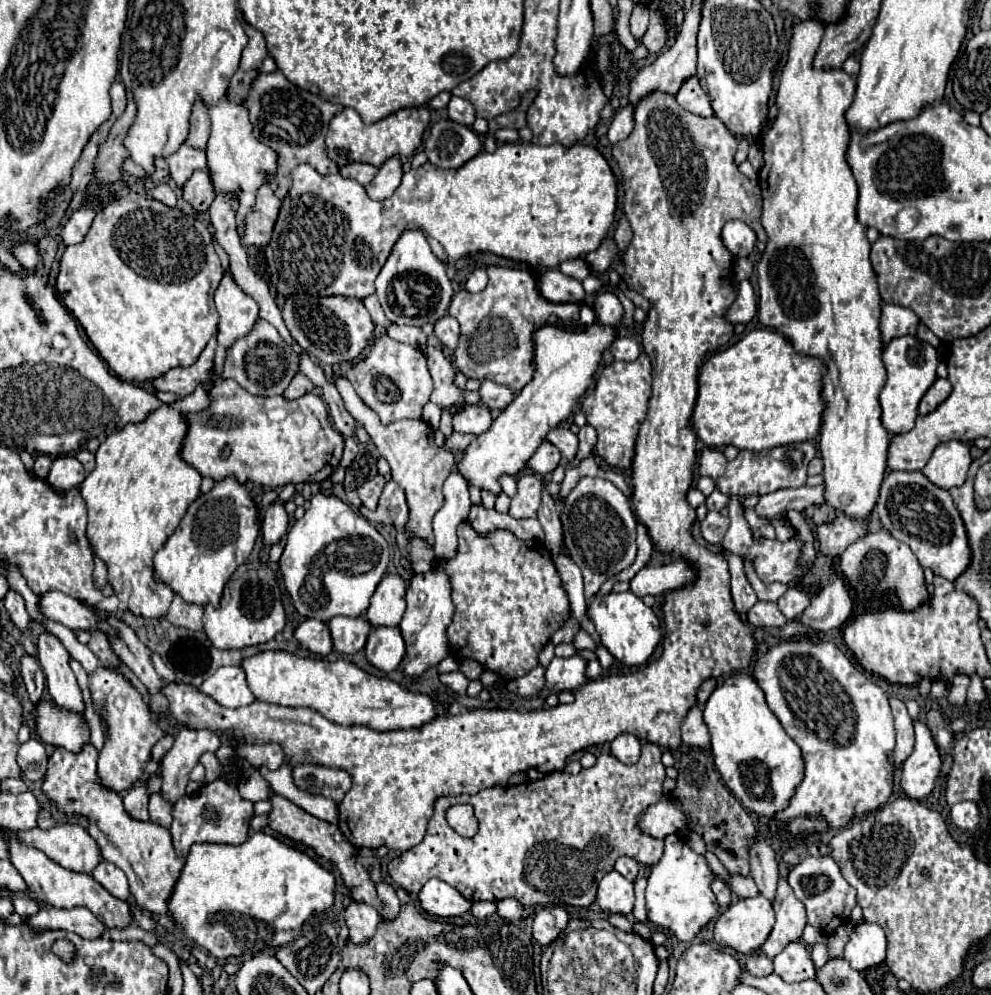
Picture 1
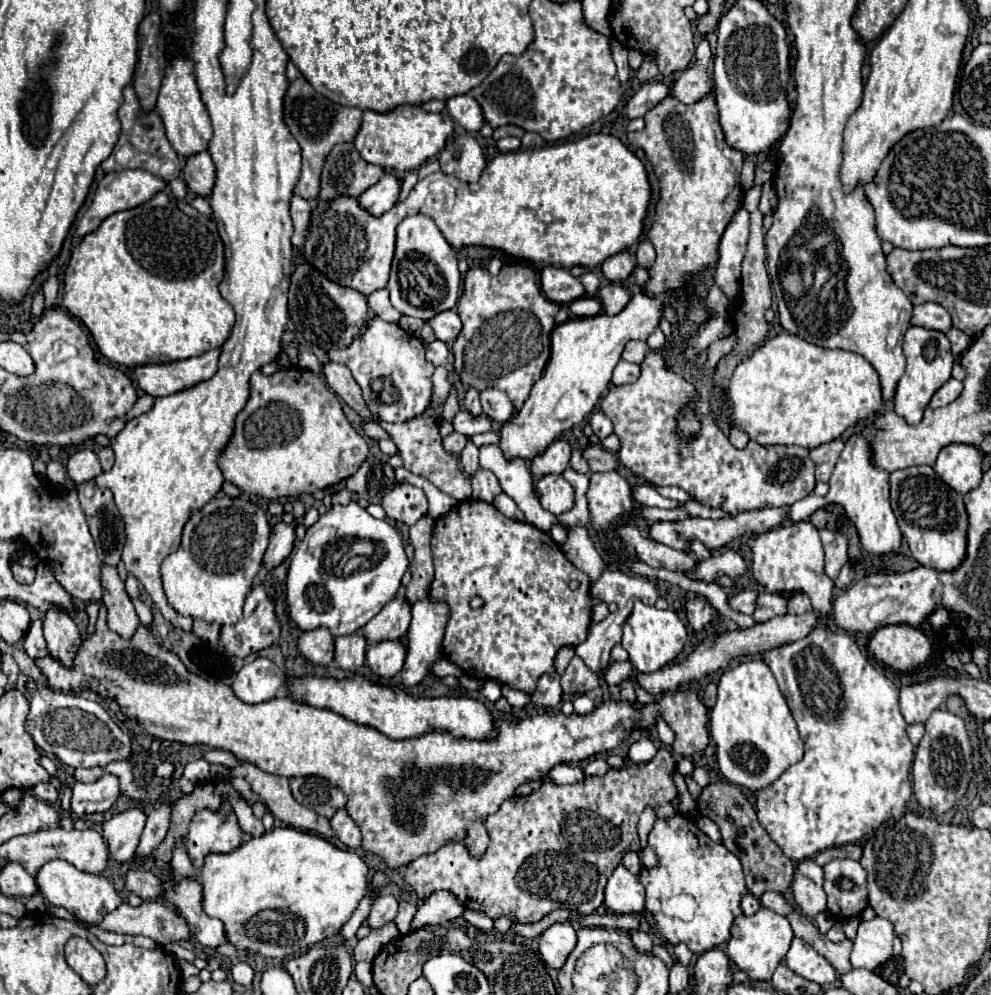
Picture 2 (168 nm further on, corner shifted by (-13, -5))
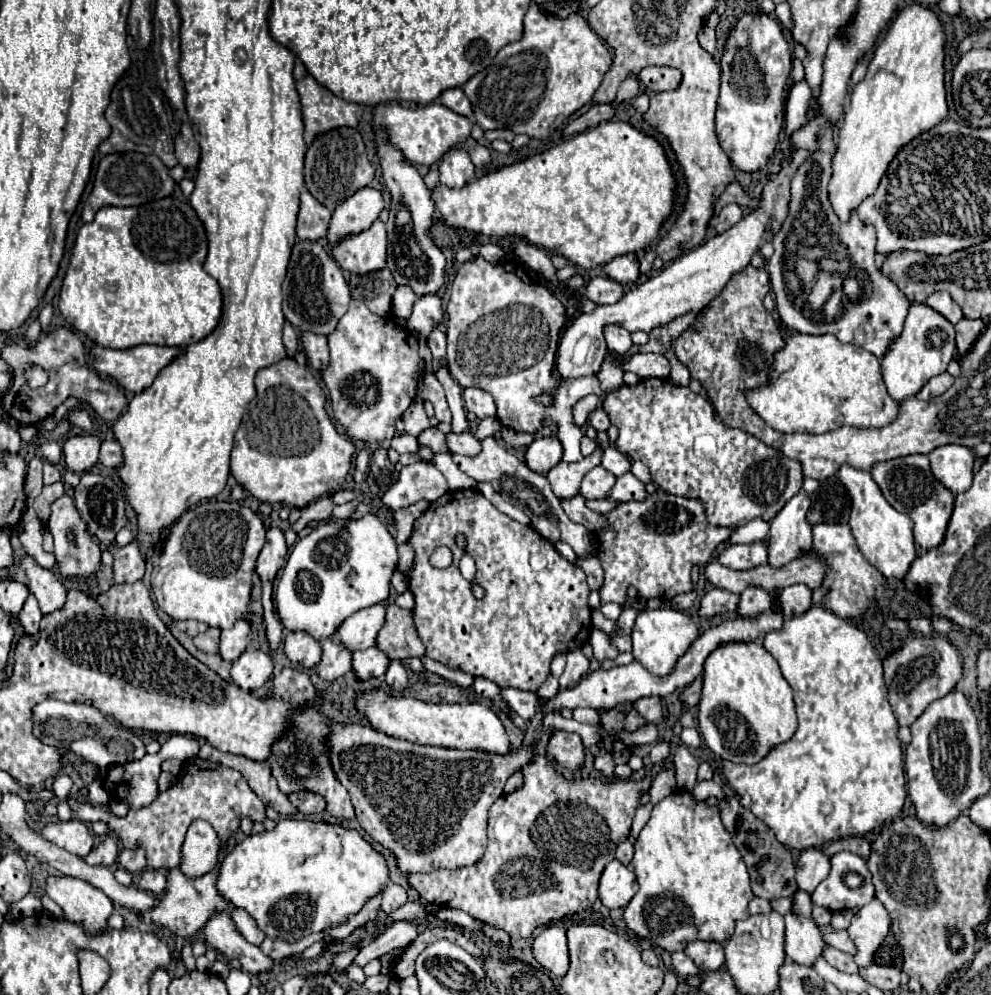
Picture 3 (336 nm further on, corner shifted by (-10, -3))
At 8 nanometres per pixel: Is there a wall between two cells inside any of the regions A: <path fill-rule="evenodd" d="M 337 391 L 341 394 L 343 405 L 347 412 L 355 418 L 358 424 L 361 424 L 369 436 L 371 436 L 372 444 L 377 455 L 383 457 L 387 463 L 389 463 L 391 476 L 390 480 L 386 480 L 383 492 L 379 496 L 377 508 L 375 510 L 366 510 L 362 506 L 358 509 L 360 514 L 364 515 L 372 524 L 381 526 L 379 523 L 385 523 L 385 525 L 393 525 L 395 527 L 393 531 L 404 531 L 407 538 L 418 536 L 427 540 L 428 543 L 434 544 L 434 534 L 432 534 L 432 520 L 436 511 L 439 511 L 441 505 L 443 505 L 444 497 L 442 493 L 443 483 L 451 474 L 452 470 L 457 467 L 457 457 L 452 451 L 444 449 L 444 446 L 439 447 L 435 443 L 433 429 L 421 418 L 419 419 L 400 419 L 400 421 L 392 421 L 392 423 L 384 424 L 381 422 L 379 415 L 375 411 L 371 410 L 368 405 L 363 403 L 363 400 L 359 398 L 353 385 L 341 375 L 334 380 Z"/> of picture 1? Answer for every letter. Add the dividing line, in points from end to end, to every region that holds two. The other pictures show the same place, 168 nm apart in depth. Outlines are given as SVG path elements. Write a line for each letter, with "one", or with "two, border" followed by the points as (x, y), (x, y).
A: two, border (391, 480), (404, 492), (408, 506), (408, 520), (404, 530)

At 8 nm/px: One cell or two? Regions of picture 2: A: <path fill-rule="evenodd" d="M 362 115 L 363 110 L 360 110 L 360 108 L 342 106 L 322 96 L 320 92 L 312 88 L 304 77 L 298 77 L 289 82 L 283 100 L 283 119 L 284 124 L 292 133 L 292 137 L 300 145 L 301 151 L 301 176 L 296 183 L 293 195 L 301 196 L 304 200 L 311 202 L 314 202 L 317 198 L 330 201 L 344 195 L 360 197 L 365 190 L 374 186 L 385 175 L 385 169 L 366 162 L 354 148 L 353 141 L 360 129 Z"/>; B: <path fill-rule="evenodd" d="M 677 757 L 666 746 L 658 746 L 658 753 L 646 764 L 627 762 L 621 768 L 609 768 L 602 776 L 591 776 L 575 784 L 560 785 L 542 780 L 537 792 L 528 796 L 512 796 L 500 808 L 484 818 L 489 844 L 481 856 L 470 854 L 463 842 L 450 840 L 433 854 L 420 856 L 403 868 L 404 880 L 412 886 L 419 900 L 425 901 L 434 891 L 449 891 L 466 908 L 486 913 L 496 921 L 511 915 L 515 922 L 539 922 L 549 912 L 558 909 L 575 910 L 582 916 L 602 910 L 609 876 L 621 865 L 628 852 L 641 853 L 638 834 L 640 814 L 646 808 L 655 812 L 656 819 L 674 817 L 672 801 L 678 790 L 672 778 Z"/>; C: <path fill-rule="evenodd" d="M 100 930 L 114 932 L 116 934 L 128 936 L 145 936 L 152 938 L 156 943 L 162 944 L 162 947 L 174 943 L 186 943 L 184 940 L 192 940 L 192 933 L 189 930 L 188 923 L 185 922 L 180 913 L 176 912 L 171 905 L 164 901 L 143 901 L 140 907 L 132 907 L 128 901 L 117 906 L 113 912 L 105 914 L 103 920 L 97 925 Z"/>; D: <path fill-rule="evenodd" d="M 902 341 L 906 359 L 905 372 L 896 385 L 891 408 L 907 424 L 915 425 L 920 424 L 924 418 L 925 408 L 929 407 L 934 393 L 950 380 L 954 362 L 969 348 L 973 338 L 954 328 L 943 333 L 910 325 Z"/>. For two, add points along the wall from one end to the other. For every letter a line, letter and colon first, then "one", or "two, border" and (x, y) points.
A: two, border (352, 143), (340, 142), (328, 153), (320, 173), (319, 197)
B: one
C: one
D: two, border (946, 333), (945, 335), (950, 344), (950, 351), (956, 359)

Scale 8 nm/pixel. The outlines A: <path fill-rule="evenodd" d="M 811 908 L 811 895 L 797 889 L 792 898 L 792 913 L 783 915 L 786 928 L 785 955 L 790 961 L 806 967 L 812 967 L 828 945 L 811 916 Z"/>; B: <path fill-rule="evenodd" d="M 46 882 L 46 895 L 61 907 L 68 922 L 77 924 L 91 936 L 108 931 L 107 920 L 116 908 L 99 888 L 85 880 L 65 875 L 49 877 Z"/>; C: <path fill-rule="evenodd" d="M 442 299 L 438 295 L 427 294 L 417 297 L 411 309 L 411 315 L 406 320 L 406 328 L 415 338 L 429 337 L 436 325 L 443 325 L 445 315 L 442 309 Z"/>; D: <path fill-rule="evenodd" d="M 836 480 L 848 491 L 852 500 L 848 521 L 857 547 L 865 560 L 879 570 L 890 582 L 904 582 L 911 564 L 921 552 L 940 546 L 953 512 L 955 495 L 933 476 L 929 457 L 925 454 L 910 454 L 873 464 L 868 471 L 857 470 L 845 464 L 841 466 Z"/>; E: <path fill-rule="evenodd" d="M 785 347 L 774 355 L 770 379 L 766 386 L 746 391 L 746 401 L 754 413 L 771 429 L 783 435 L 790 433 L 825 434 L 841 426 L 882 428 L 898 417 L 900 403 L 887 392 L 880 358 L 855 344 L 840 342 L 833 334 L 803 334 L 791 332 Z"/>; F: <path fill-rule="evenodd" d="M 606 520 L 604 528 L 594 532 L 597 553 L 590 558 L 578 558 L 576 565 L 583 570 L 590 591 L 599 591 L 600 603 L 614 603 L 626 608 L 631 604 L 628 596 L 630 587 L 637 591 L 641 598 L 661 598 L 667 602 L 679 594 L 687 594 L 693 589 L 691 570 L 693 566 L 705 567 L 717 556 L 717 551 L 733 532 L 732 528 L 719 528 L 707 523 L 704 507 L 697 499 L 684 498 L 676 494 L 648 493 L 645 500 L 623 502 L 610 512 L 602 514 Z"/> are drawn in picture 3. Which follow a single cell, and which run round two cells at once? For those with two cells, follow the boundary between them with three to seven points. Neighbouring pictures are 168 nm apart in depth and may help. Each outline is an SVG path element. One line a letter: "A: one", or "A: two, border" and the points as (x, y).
A: one
B: one
C: one
D: two, border (868, 470), (884, 499), (895, 509), (906, 513), (913, 522), (913, 541), (919, 550)
E: one
F: two, border (594, 554), (598, 557), (603, 571), (603, 583), (599, 591)

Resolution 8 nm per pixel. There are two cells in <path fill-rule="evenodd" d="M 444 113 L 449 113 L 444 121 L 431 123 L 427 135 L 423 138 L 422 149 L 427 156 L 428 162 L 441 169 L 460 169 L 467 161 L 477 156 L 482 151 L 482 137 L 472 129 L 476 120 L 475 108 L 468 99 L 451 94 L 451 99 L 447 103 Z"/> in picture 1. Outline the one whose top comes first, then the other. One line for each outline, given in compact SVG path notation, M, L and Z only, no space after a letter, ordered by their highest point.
M452 94L444 113L449 113L446 115L448 120L467 125L467 127L472 127L476 120L475 108L472 107L472 103L468 99Z
M443 119L431 123L422 149L432 165L441 169L460 169L482 151L482 137L472 127Z

